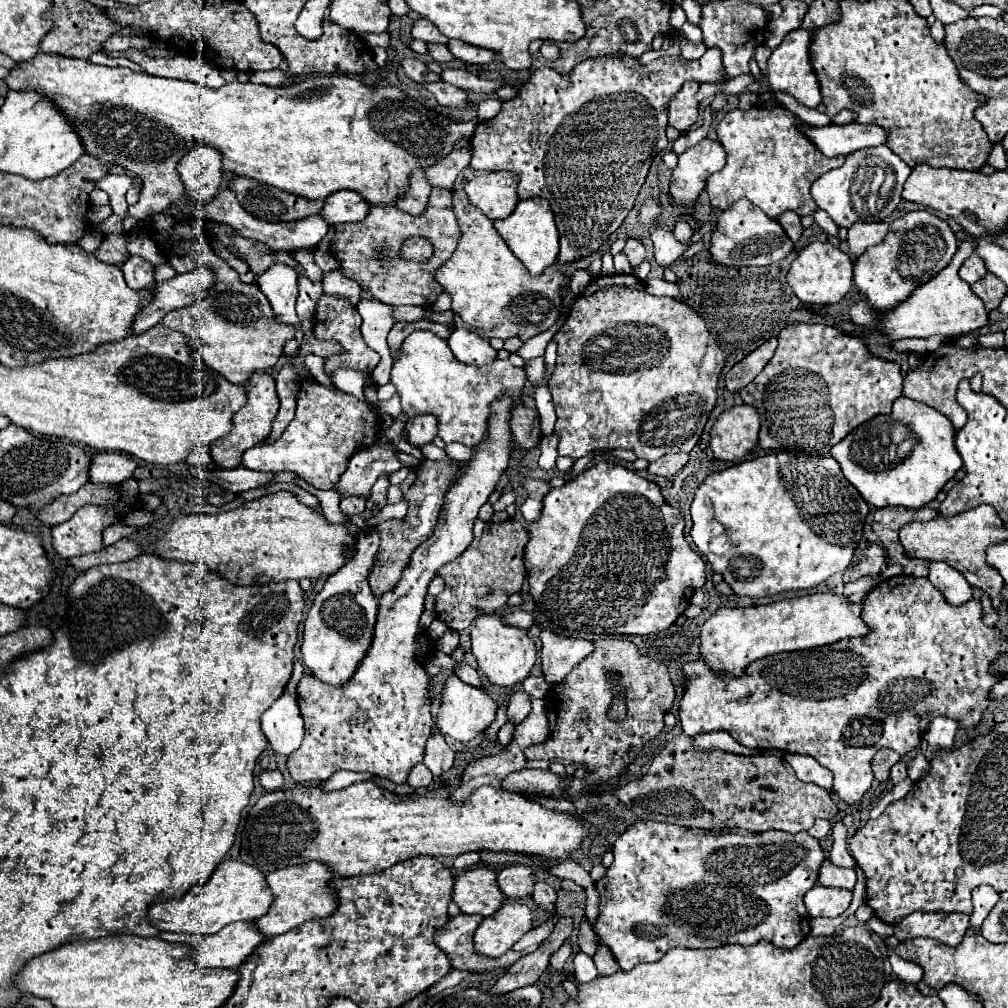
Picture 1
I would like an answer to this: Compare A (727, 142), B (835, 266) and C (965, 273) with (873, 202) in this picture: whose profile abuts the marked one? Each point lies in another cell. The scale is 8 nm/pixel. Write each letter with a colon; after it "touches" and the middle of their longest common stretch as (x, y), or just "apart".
A: touches (818, 178)
B: apart
C: apart

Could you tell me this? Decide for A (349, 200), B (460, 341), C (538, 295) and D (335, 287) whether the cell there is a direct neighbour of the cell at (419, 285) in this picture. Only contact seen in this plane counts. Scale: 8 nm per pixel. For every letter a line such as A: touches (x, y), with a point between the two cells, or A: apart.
A: touches (352, 222)
B: apart
C: touches (455, 246)
D: touches (346, 276)

